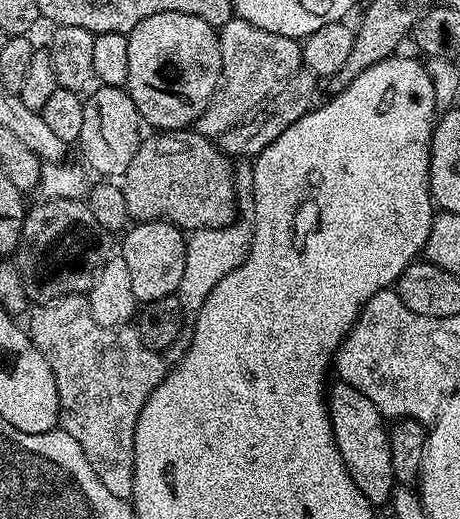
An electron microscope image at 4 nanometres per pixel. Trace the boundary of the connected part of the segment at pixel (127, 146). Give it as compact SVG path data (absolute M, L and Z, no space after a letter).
M100 85L92 94L87 94L82 115L82 135L78 142L80 153L84 156L83 164L89 170L100 173L104 179L123 178L126 167L130 167L130 159L134 159L134 151L138 151L142 140L142 122L138 107L134 107L134 99L127 88L118 85Z

